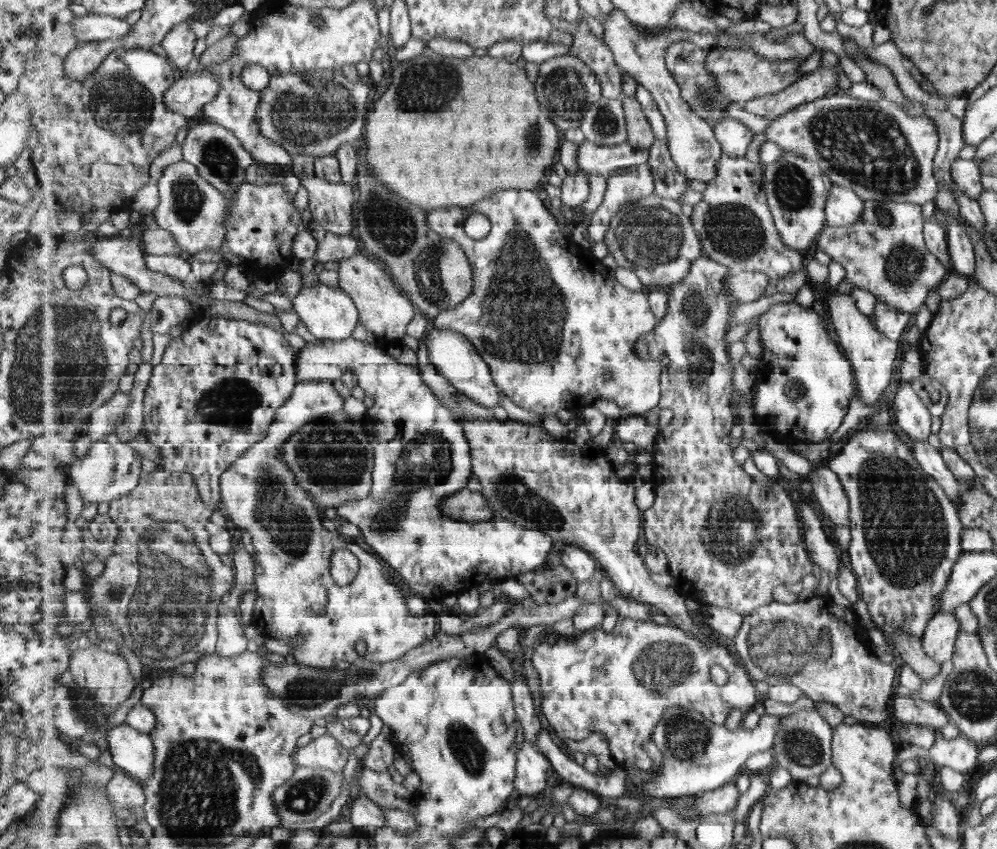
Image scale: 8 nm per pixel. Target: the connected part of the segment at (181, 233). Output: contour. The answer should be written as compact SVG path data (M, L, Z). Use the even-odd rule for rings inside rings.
M185 160L167 166L157 180L160 191L159 208L155 210L155 219L160 228L169 230L178 242L180 252L186 255L210 250L217 252L226 244L226 215L228 201L226 197L199 174L199 168Z

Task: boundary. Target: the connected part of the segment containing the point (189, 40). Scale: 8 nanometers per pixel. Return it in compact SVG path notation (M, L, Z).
M190 21L179 23L173 27L164 38L162 46L166 57L177 67L185 68L195 59L197 34L191 30Z

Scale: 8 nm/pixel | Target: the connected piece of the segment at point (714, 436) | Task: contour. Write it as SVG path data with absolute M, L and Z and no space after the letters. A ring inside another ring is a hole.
M703 252L702 256L694 263L690 269L689 275L682 283L671 285L668 290L670 293L669 311L663 320L658 321L658 326L654 332L643 336L637 343L637 352L639 358L643 360L661 360L663 356L669 358L670 364L663 367L662 374L662 399L658 406L660 408L669 408L673 412L672 420L662 428L656 438L656 451L652 459L653 477L652 483L655 486L655 498L653 505L643 512L644 542L647 545L655 544L667 553L669 568L674 578L675 586L685 597L692 598L698 602L705 602L708 605L725 606L733 608L743 616L749 616L755 609L765 607L773 602L773 590L777 586L787 584L801 584L805 576L816 574L817 564L812 560L807 550L807 544L804 540L804 530L801 516L798 510L798 504L791 498L790 493L782 485L777 484L772 487L756 484L751 474L743 470L743 463L735 459L734 448L731 446L731 430L737 423L735 416L735 378L733 378L733 364L729 358L729 344L726 337L731 327L731 318L733 318L733 308L737 308L737 301L727 295L726 282L728 275L732 270L718 261L712 260Z

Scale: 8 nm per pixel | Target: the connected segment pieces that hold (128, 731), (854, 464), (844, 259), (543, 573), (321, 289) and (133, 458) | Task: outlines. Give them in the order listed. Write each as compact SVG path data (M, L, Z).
M127 725L113 726L107 731L108 750L112 756L114 767L128 772L133 777L145 782L155 775L155 746L150 734L142 734L140 730Z
M889 424L869 426L866 430L858 431L849 438L840 452L829 461L828 465L838 474L840 482L843 484L844 490L847 491L847 496L849 496L849 502L851 502L850 530L852 539L847 549L848 558L850 568L857 576L860 598L867 604L871 619L878 628L881 628L885 636L888 636L891 632L905 632L905 634L911 634L913 638L920 640L926 624L936 613L939 594L943 592L943 588L949 582L951 571L958 560L958 556L963 553L961 545L963 528L956 508L947 496L943 496L943 494L935 496L933 494L933 490L927 486L928 474L923 472L922 465L914 459L914 452L911 451L911 448L907 448L907 444L899 439L899 432L895 432L895 428L891 428Z
M865 201L861 221L852 228L826 227L816 249L825 252L846 271L846 279L887 302L895 312L913 315L919 310L925 294L939 286L947 270L919 238L920 206L909 202Z
M563 564L520 574L516 580L526 588L536 605L559 604L574 596L580 583L573 571Z
M325 284L315 286L304 285L297 296L292 299L293 310L306 324L308 331L319 340L345 340L350 339L355 326L360 322L360 312L350 293L340 286L331 288Z
M104 440L93 442L74 464L66 467L70 484L81 491L86 503L103 504L127 496L135 491L142 480L143 457L141 457L126 441L110 444Z

